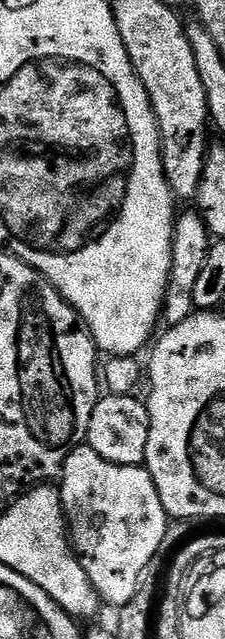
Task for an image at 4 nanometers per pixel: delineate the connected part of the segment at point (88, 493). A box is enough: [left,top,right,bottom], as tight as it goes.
[58,443,169,606]

